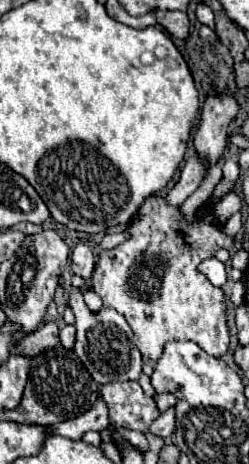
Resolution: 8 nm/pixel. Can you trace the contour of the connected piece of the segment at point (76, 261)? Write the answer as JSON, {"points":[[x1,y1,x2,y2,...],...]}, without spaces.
{"points":[[77,244,71,254,71,270,77,276,87,280,91,276,93,268,95,268,95,256,93,256,91,248,87,244]]}

